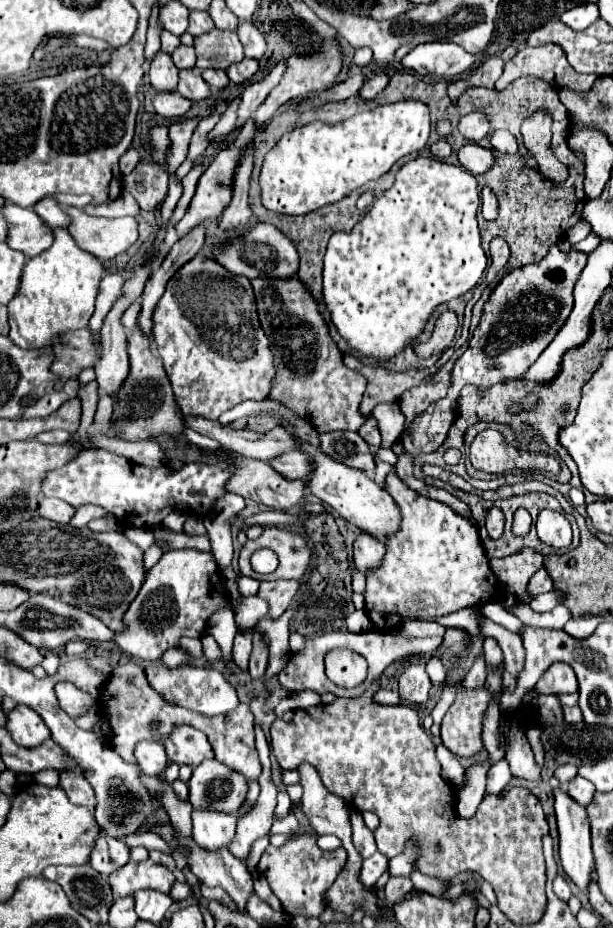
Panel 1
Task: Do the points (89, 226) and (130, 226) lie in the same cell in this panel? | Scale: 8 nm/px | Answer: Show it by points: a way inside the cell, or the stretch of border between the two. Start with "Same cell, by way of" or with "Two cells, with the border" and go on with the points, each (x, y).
Same cell, by way of (109, 225)

